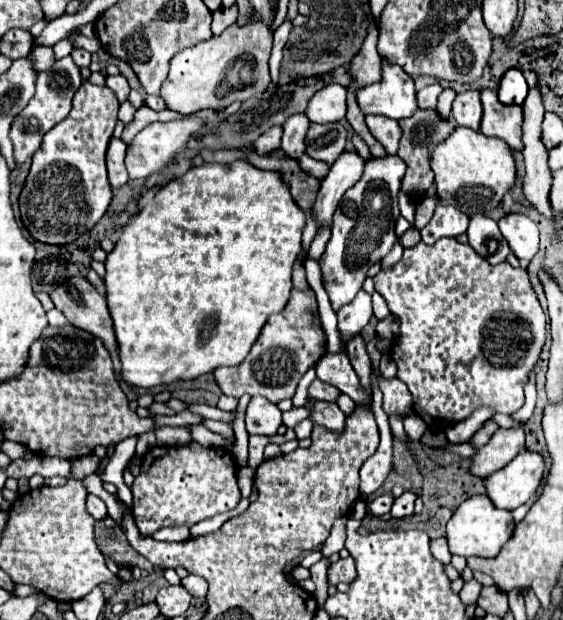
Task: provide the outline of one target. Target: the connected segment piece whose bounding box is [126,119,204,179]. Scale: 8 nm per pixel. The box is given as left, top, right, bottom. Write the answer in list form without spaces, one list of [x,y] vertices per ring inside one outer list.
[[[184,119],[184,121],[168,121],[168,123],[150,123],[144,127],[128,145],[126,151],[126,169],[130,179],[146,179],[152,173],[160,173],[170,159],[178,153],[180,147],[186,145],[190,133],[198,131],[204,125],[202,119]]]

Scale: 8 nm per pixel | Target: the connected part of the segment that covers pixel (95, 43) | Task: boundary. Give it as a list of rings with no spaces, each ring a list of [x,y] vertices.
[[[78,37],[76,41],[74,41],[74,47],[82,47],[82,49],[86,49],[86,51],[90,51],[90,53],[96,53],[98,49],[100,49],[100,41],[96,39],[96,37]]]

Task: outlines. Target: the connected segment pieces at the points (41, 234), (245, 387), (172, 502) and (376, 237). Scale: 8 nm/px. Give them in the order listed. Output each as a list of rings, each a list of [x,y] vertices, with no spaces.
[[[84,81],[74,95],[70,115],[64,121],[60,121],[54,129],[50,129],[50,133],[46,133],[42,147],[32,157],[32,167],[30,167],[30,173],[26,177],[26,183],[20,195],[22,223],[26,225],[26,229],[36,241],[52,243],[52,245],[72,243],[80,235],[88,233],[106,213],[112,201],[112,189],[110,189],[108,175],[106,175],[104,155],[106,155],[106,147],[108,147],[108,141],[116,125],[118,105],[120,103],[116,95],[106,85],[98,87],[98,85]]]
[[[294,289],[292,295],[290,295],[288,305],[284,307],[284,311],[276,313],[274,317],[270,317],[270,321],[264,325],[264,329],[258,335],[256,343],[252,345],[252,351],[248,353],[248,357],[240,365],[236,365],[236,367],[218,367],[214,371],[214,377],[216,377],[222,393],[224,395],[232,395],[236,399],[242,397],[244,393],[248,393],[248,395],[262,395],[262,397],[266,397],[272,403],[280,403],[282,399],[290,399],[294,395],[302,375],[308,371],[308,367],[312,363],[316,363],[322,357],[322,353],[326,349],[326,337],[324,337],[322,325],[318,321],[316,309],[318,309],[318,305],[316,305],[316,297],[314,297],[312,291],[310,293],[302,293],[302,291]]]
[[[196,441],[182,445],[182,447],[160,449],[158,457],[152,459],[150,467],[148,467],[148,453],[146,453],[142,457],[140,475],[136,475],[130,491],[134,497],[132,499],[132,515],[134,515],[136,527],[142,537],[152,537],[162,527],[182,527],[182,525],[192,527],[198,521],[204,521],[214,515],[228,513],[228,511],[236,509],[242,499],[242,493],[236,483],[236,461],[234,461],[232,453],[228,453],[228,449],[220,449],[220,447],[218,449],[202,447]]]
[[[398,155],[370,157],[366,159],[360,181],[350,187],[338,203],[338,209],[334,213],[332,237],[318,261],[322,269],[322,285],[330,297],[334,311],[348,305],[356,297],[356,293],[362,289],[370,265],[386,257],[396,245],[394,225],[400,217],[398,191],[404,175],[406,163]]]

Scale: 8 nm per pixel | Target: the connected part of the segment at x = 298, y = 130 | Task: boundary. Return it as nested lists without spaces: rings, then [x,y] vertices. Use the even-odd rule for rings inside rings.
[[[298,113],[290,117],[284,125],[284,137],[282,137],[282,149],[290,157],[302,157],[306,153],[306,133],[310,129],[310,119],[306,113]]]

